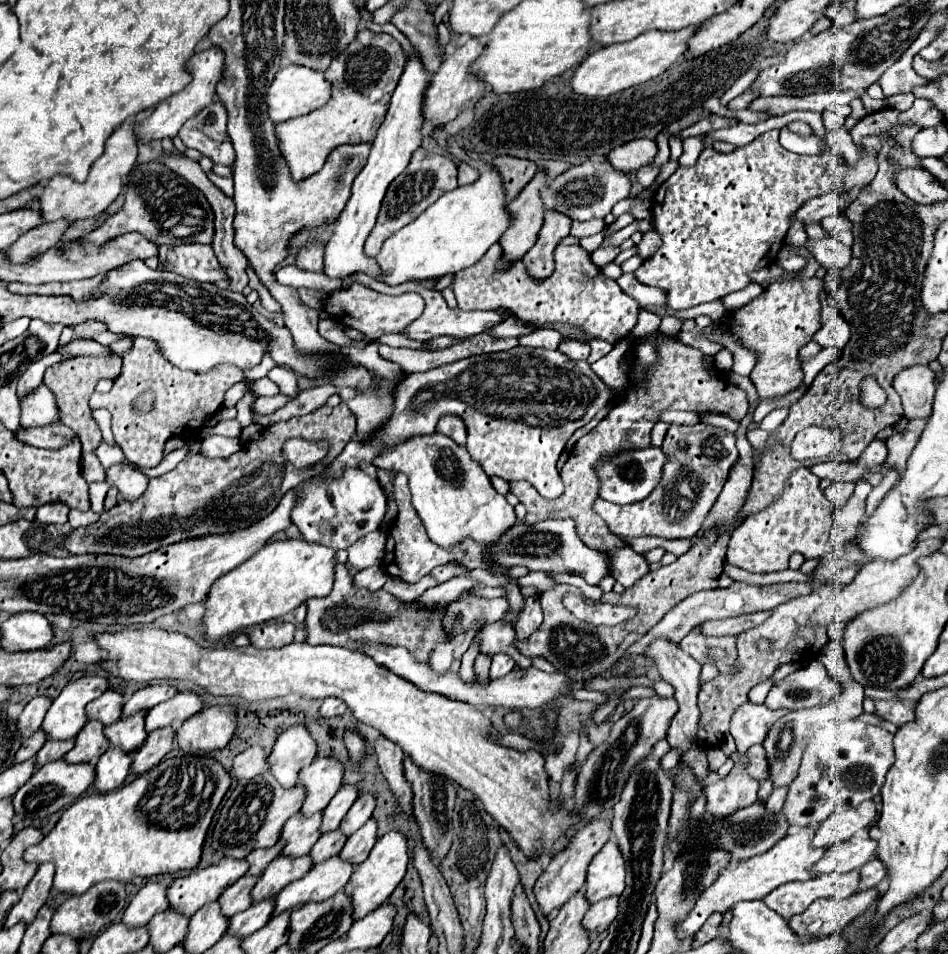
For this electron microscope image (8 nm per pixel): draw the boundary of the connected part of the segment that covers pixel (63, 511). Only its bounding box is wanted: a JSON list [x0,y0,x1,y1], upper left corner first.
[37,504,69,524]

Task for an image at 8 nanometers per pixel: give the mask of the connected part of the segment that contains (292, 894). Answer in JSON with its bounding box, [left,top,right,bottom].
[271,856,353,918]

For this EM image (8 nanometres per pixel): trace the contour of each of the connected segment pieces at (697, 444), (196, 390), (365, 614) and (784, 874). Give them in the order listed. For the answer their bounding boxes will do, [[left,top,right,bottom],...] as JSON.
[[593,422,737,538],[91,338,241,468],[305,564,443,662],[677,828,827,938]]

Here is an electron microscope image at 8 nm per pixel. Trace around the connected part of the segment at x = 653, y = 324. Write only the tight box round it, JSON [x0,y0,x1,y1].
[635,308,661,338]

